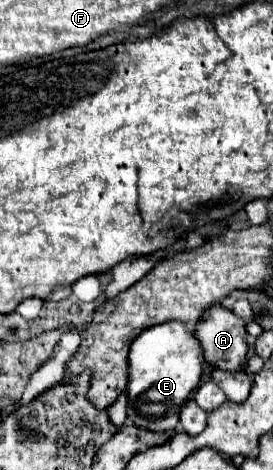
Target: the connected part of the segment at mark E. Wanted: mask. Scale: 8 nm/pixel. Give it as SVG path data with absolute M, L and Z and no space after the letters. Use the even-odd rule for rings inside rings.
M165 321L161 325L145 329L129 351L129 405L127 417L151 431L177 429L179 411L185 405L193 389L197 389L203 373L203 349L193 329L187 329L183 321Z

